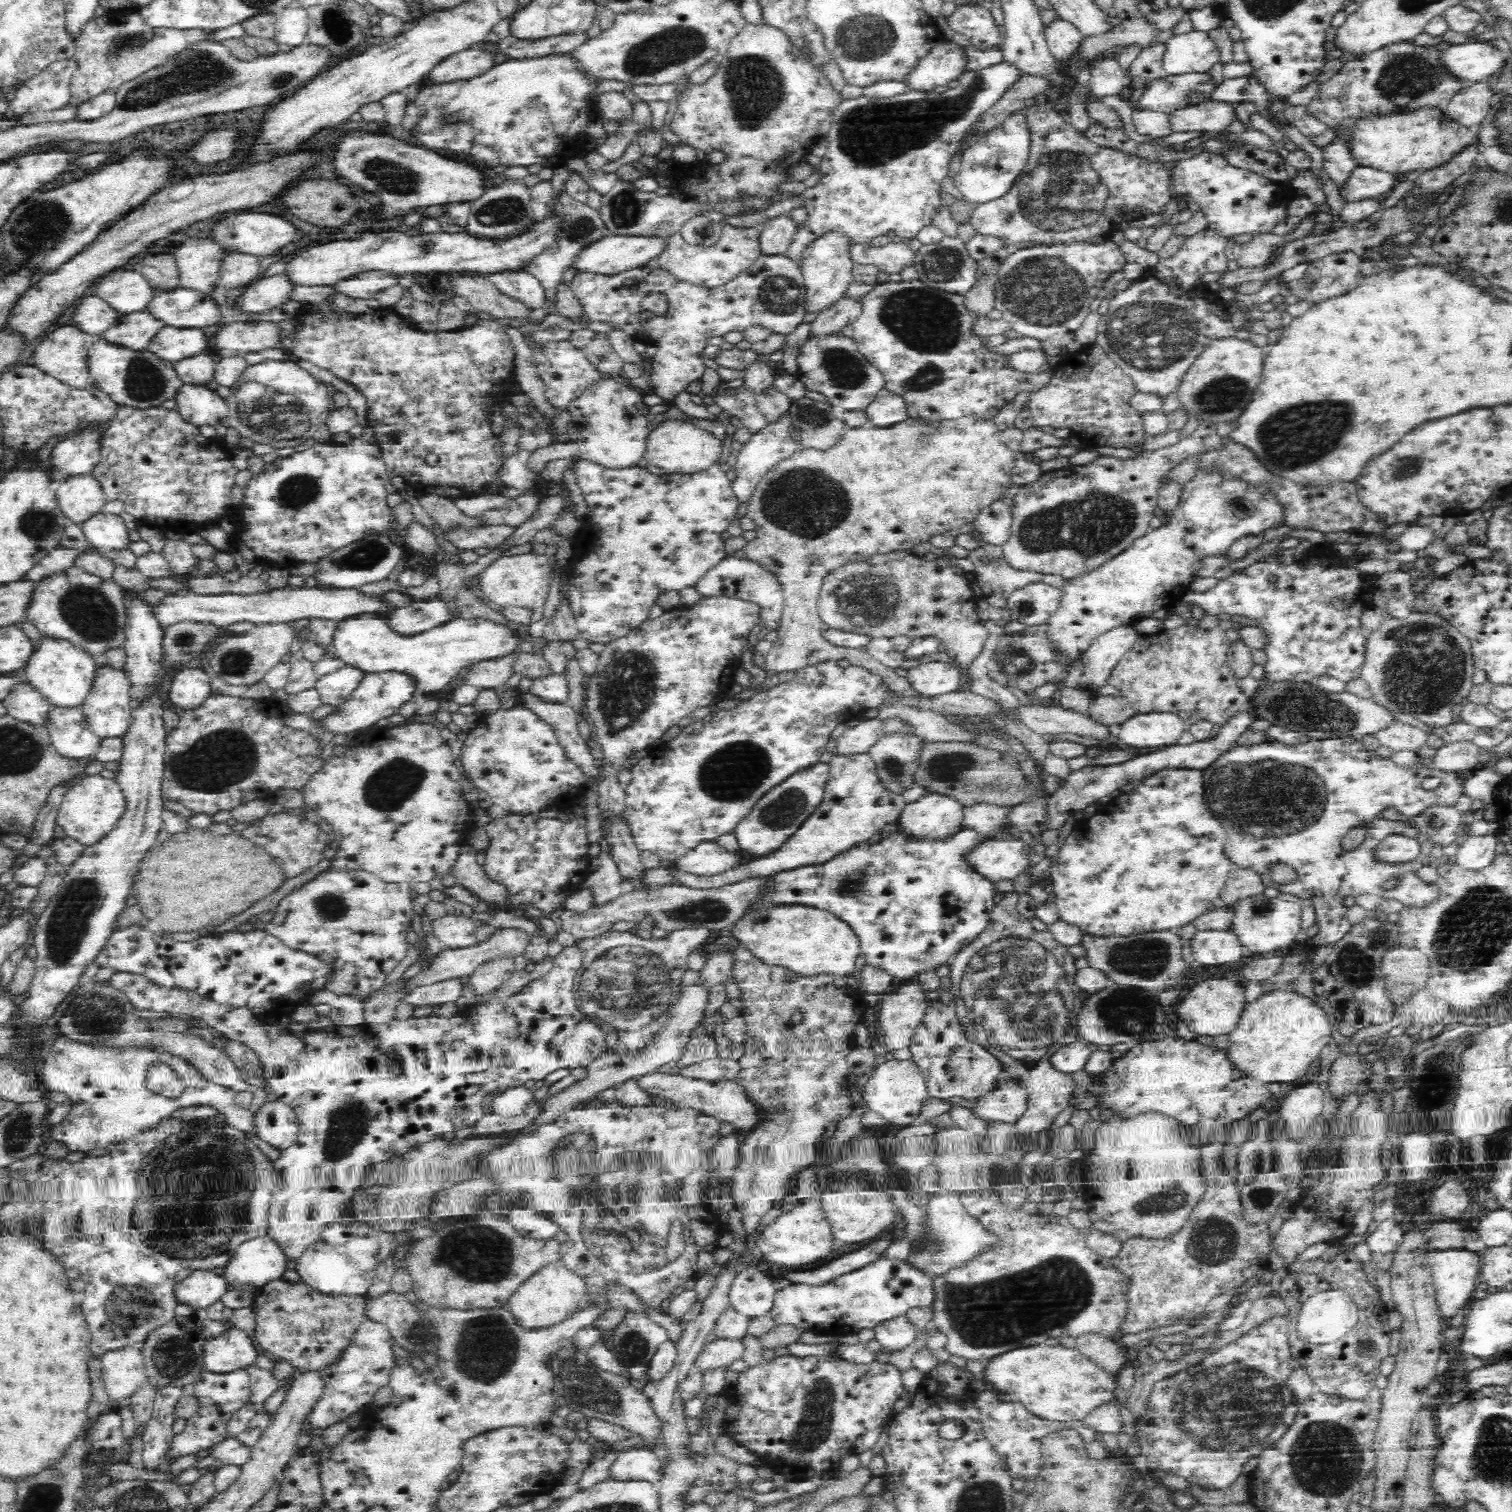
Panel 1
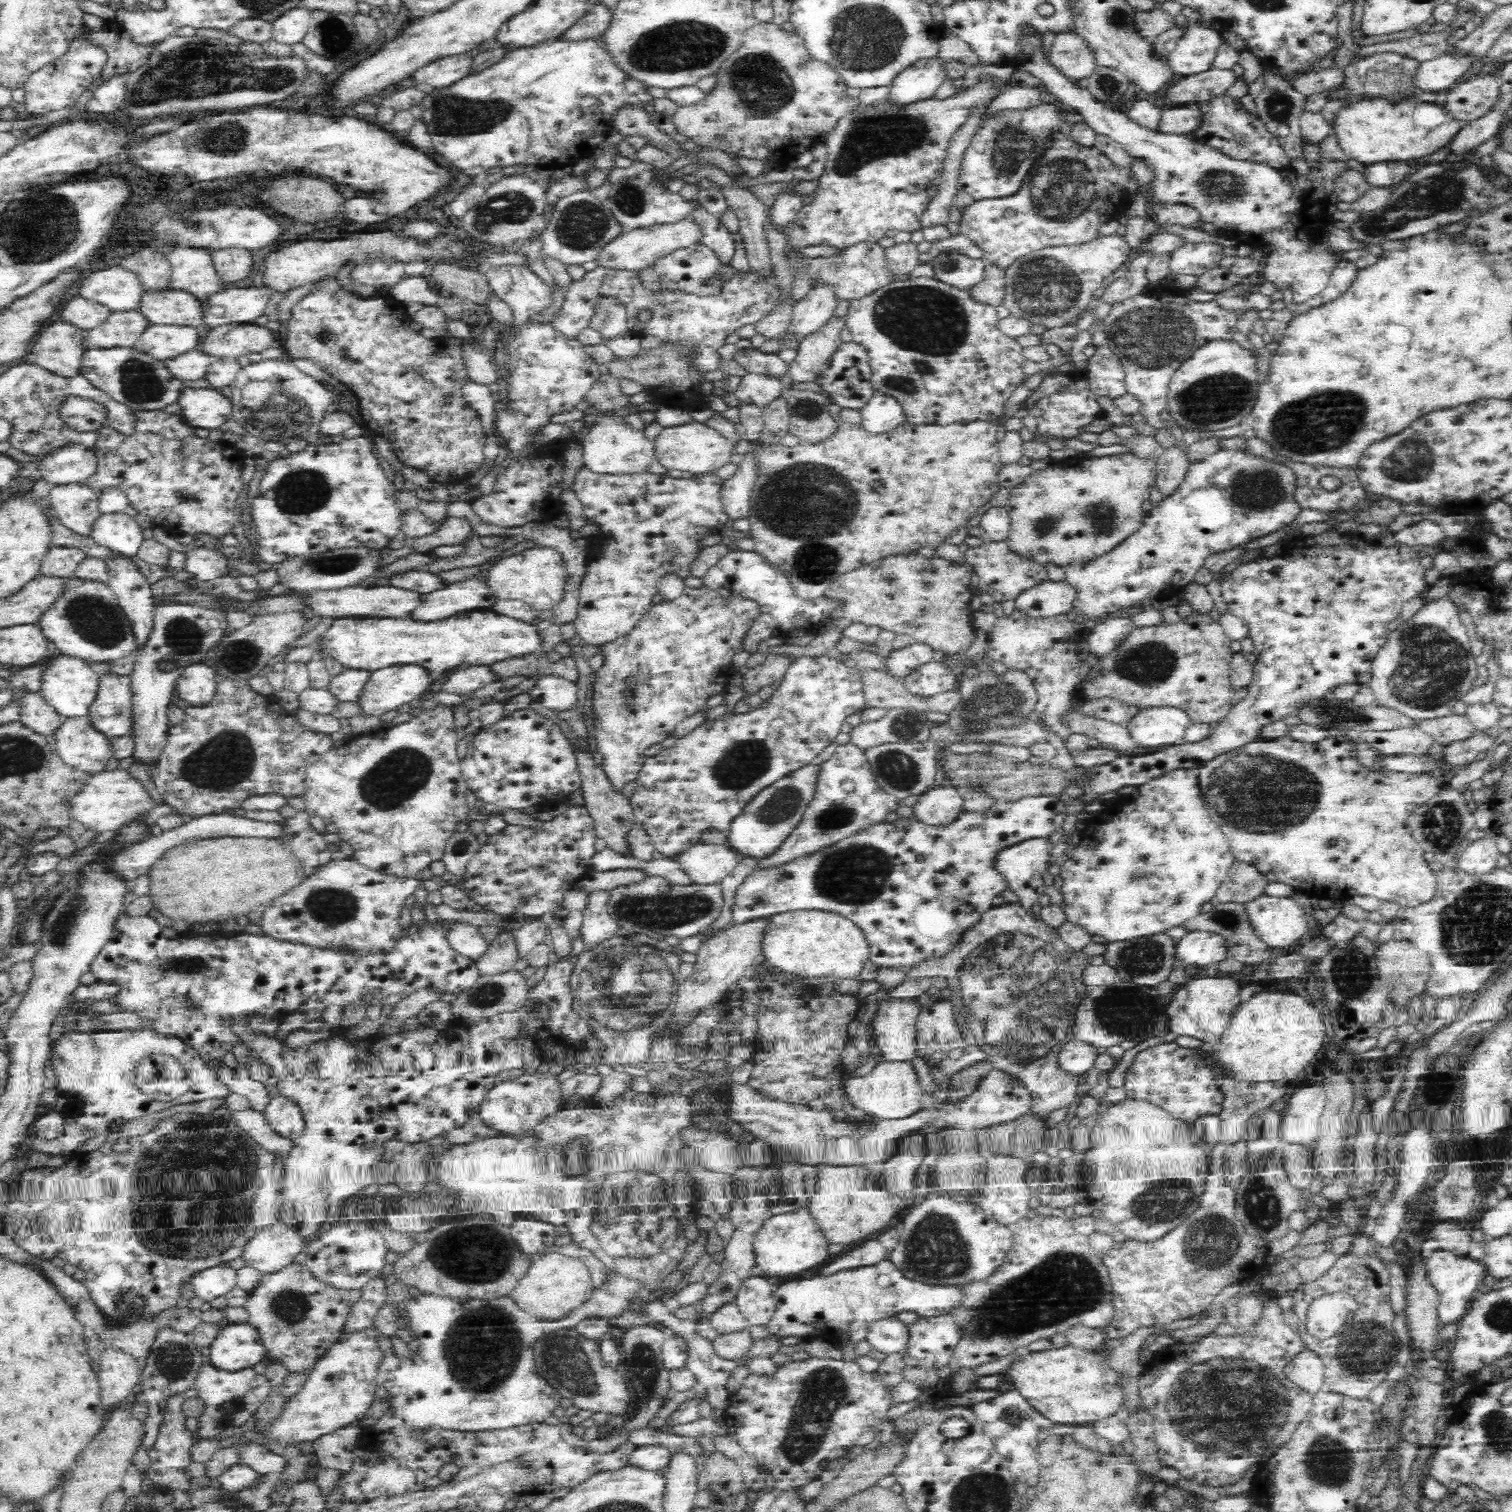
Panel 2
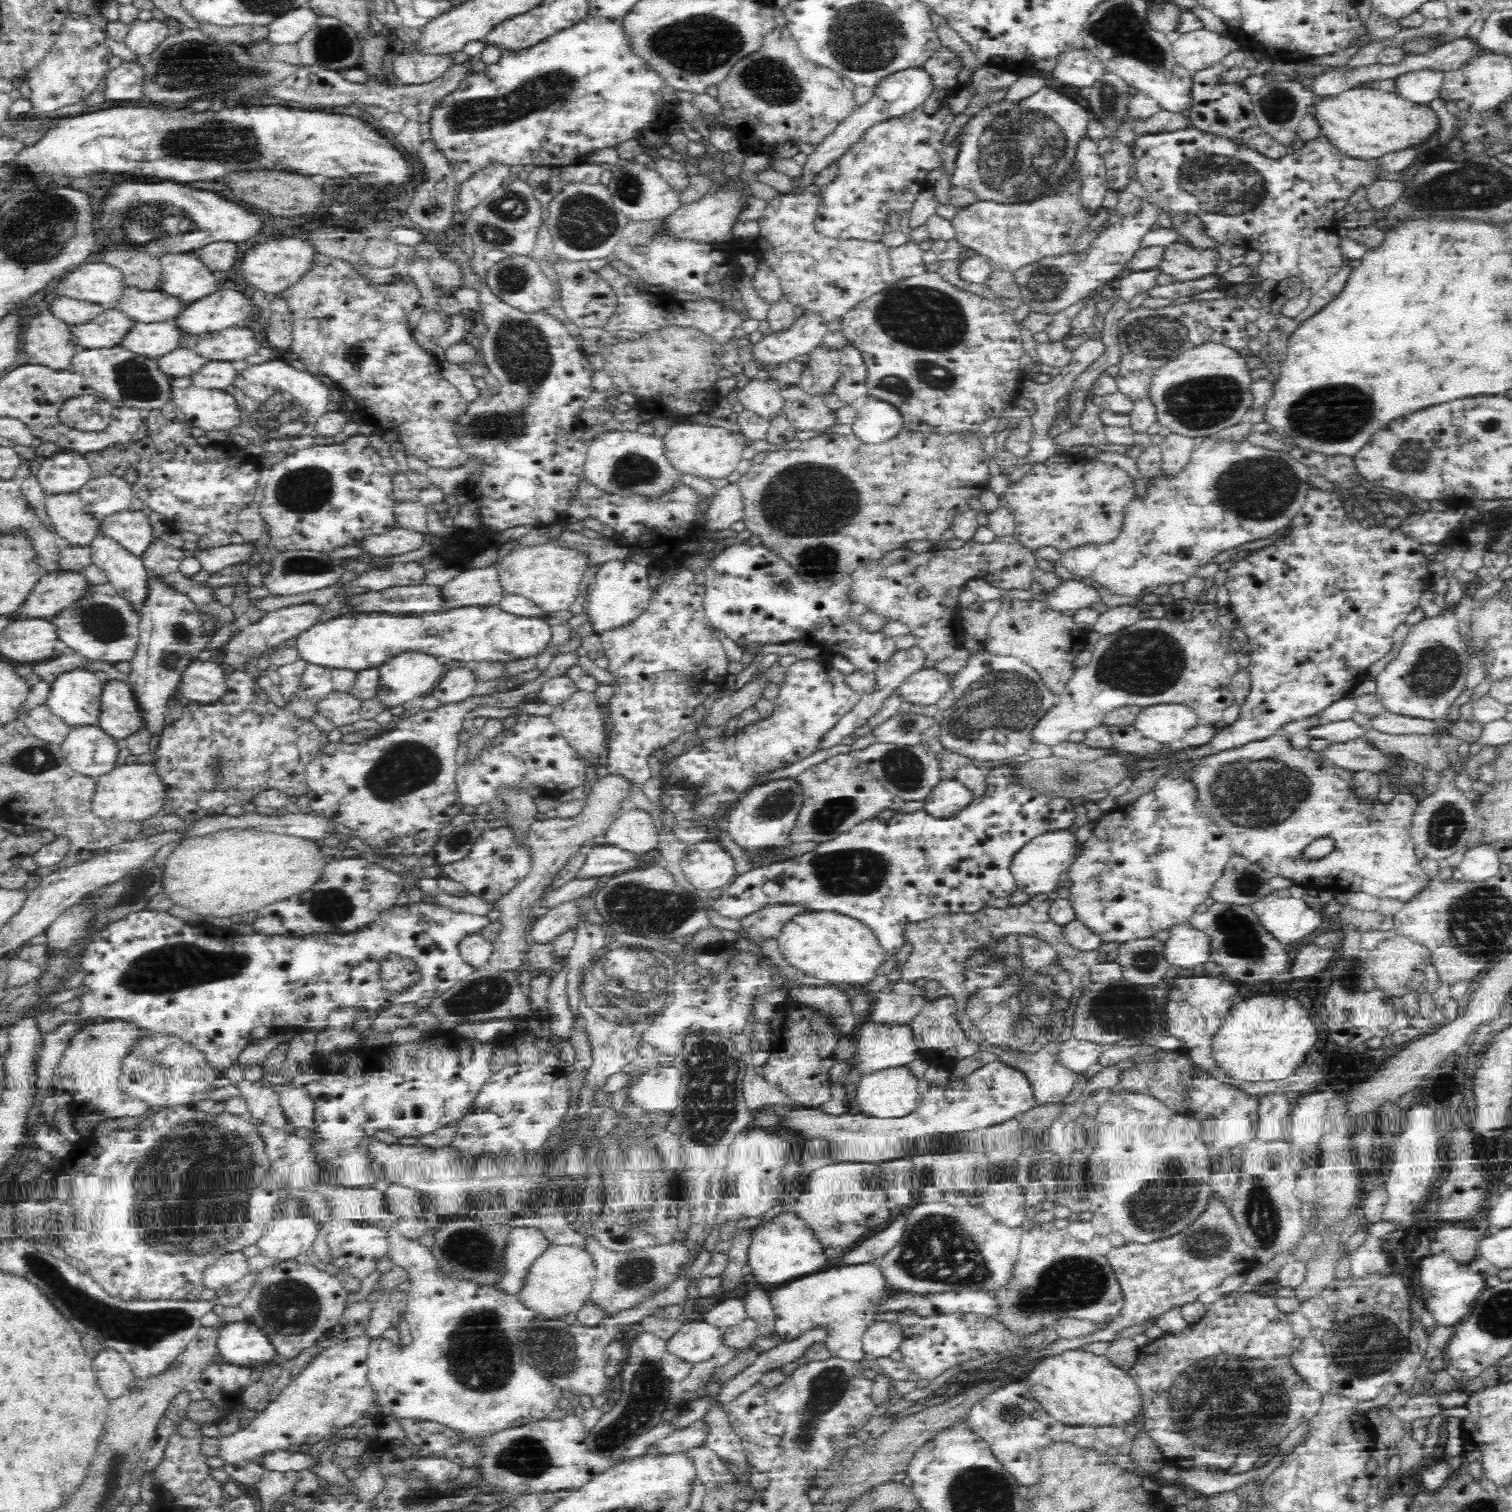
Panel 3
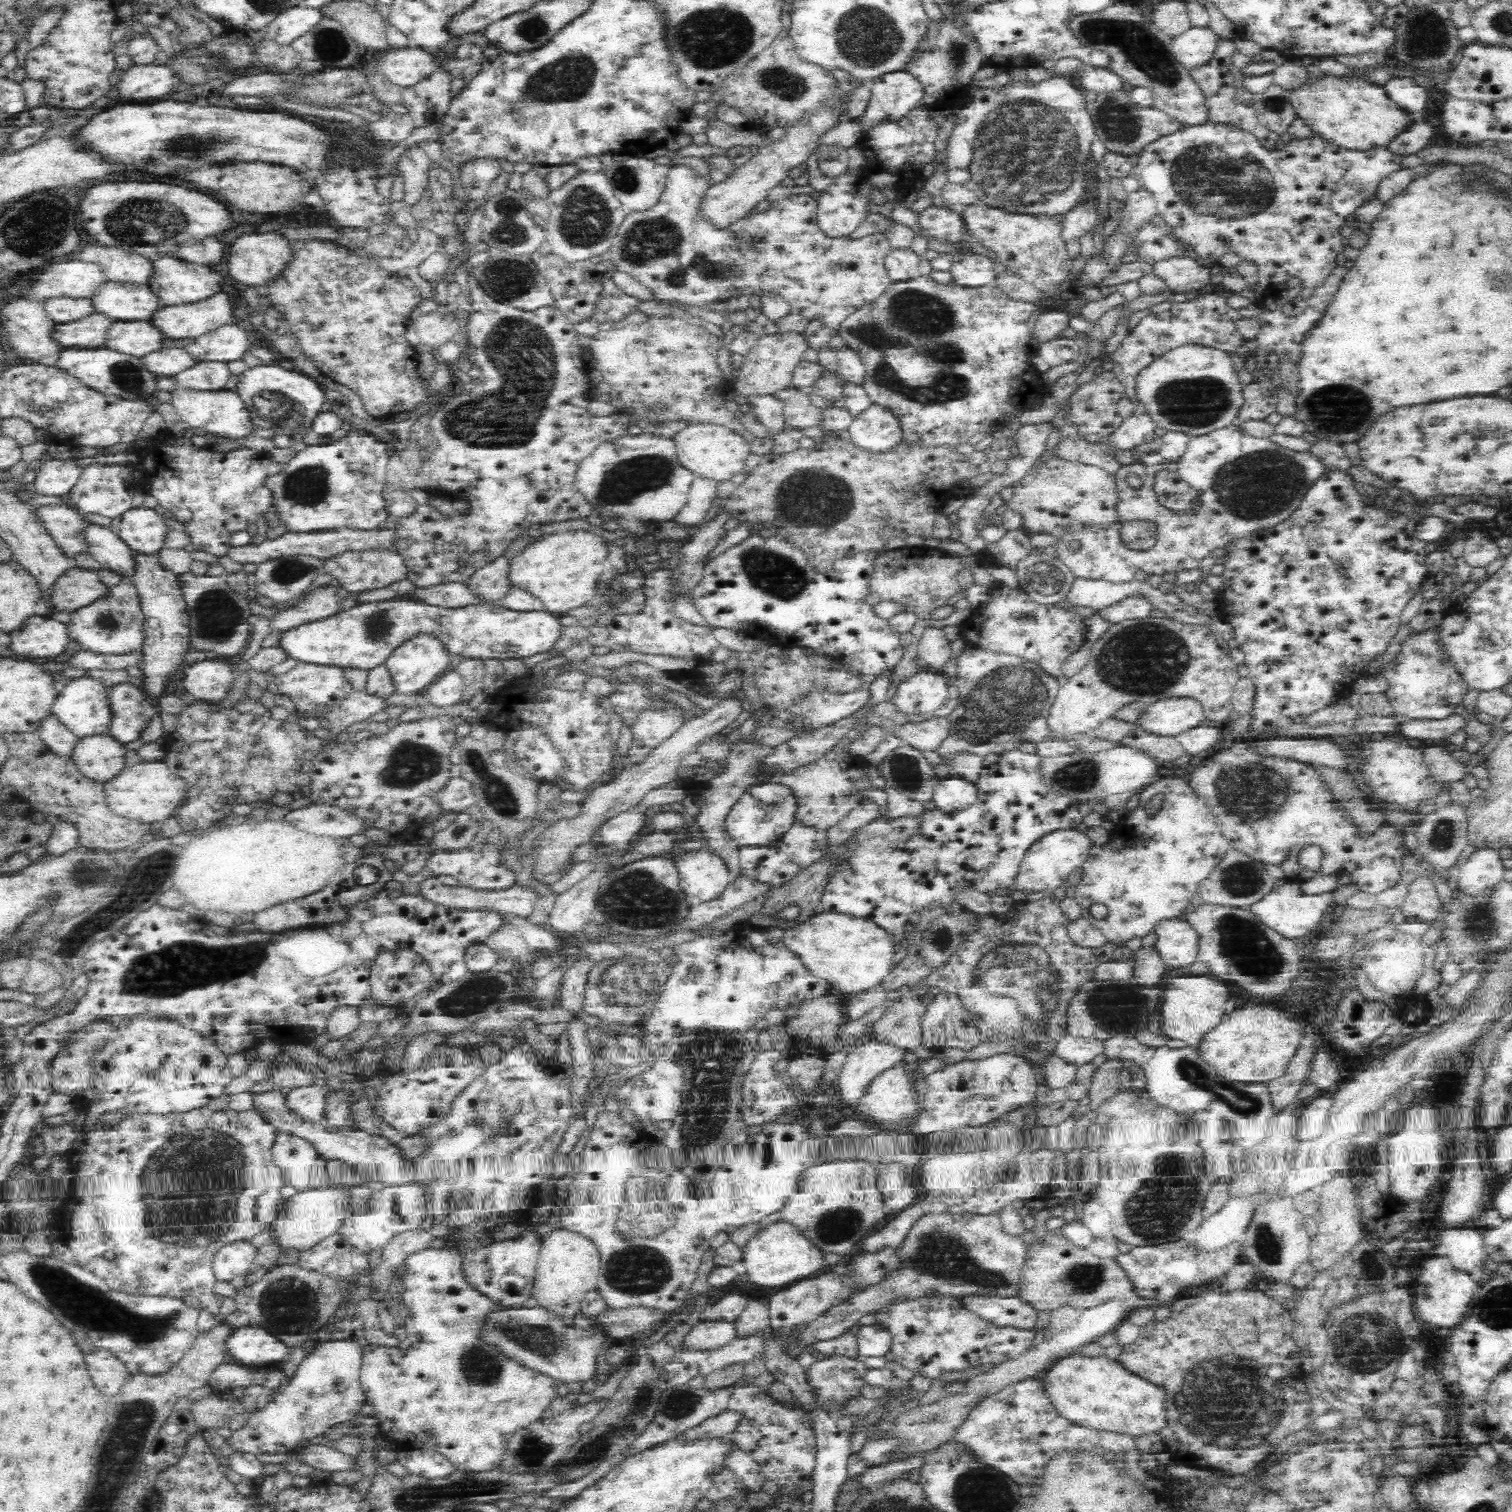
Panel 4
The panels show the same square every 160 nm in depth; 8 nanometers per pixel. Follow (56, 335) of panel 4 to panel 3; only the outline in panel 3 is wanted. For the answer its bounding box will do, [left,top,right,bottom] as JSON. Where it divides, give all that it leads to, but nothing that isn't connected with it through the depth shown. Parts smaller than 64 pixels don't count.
[69,310,134,349]

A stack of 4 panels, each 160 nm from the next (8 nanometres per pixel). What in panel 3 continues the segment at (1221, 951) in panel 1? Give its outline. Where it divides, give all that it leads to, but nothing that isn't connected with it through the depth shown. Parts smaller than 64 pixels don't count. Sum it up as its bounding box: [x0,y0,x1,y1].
[1163,922,1210,968]

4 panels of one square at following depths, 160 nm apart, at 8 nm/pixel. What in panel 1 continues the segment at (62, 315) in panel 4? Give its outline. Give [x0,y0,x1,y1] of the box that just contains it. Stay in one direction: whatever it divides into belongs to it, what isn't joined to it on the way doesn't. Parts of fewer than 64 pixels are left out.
[72,293,120,335]

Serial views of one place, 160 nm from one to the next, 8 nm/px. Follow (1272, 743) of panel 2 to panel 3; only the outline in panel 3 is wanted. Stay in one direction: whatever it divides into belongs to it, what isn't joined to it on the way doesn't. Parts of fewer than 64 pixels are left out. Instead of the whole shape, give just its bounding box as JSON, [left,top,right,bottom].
[1188,732,1428,901]

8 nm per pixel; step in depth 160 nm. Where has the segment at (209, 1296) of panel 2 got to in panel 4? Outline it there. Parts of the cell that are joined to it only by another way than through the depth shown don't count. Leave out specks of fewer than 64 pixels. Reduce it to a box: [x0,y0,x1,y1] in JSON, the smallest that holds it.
[213,1239,257,1285]

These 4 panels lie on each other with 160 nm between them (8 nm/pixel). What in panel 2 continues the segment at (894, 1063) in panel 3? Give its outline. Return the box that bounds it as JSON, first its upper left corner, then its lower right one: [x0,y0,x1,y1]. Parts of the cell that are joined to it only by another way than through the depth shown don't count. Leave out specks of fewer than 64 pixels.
[870,997,919,1062]

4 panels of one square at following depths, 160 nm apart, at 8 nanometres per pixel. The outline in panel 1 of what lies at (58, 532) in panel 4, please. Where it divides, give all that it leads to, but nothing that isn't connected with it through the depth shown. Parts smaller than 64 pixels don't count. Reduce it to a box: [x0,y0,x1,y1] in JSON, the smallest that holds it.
[55,473,107,525]

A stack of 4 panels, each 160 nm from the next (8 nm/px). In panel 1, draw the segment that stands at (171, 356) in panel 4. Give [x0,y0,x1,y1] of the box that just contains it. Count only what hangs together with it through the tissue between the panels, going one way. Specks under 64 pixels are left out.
[175,351,216,386]

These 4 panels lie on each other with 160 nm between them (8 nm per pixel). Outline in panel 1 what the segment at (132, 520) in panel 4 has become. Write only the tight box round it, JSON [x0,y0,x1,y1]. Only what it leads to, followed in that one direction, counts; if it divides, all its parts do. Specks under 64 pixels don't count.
[80,512,132,550]

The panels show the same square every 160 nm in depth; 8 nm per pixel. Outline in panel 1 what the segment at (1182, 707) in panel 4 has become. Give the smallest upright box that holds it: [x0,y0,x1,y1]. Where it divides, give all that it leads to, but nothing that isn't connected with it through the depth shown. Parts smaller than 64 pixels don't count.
[1117,711,1187,748]

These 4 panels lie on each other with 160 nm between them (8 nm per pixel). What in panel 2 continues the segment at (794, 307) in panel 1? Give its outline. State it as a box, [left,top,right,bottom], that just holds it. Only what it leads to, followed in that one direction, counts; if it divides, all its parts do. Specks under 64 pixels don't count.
[553,267,779,372]

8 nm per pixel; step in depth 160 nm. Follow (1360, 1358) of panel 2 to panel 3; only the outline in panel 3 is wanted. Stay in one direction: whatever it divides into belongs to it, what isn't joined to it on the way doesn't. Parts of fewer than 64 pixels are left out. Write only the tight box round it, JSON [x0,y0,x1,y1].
[1299,1272,1414,1403]

